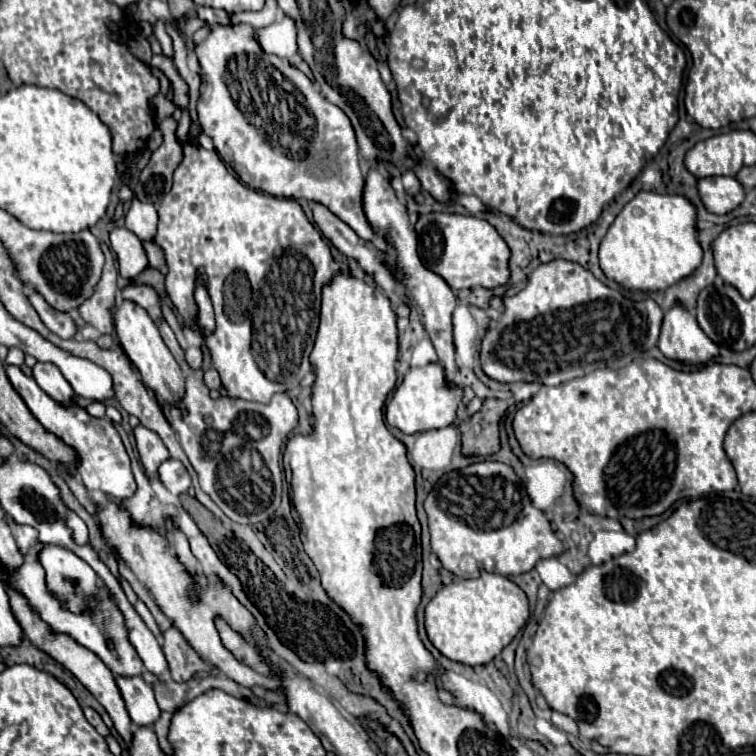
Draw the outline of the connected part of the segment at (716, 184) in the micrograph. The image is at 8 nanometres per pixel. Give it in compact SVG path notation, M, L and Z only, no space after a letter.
M709 177L697 181L699 197L709 213L725 215L739 207L745 199L745 189L735 177Z

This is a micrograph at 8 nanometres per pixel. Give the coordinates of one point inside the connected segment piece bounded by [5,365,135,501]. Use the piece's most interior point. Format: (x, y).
(103, 466)

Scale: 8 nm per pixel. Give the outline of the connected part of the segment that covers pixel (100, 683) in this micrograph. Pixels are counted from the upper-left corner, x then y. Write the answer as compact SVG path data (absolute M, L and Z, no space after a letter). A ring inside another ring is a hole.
M7 589L7 593L9 593L11 609L13 609L17 621L21 623L25 637L31 639L33 645L37 645L39 649L43 649L45 653L49 653L49 655L51 655L55 661L59 661L63 667L67 667L67 669L93 693L93 697L107 709L109 717L113 719L113 725L115 725L117 733L119 733L119 735L125 739L125 743L129 745L129 743L131 743L131 737L133 737L133 733L131 733L131 719L129 719L125 701L123 701L123 697L121 697L121 691L119 691L119 687L117 687L117 681L115 681L113 673L109 671L109 667L105 667L105 663L103 663L101 659L97 659L97 655L93 655L93 653L91 653L89 649L85 649L85 647L81 647L79 643L75 643L75 641L69 639L67 635L55 635L55 633L51 633L51 631L49 631L49 625L39 619L39 615L27 605L27 599L25 599L21 593L17 593L15 589Z

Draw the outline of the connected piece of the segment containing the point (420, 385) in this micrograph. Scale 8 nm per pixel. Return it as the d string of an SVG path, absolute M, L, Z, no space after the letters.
M429 363L425 367L411 367L403 377L403 383L395 389L391 401L385 407L385 419L391 427L401 429L403 433L417 433L429 429L441 429L453 425L455 411L461 403L463 391L459 387L447 387L445 371L439 363Z

